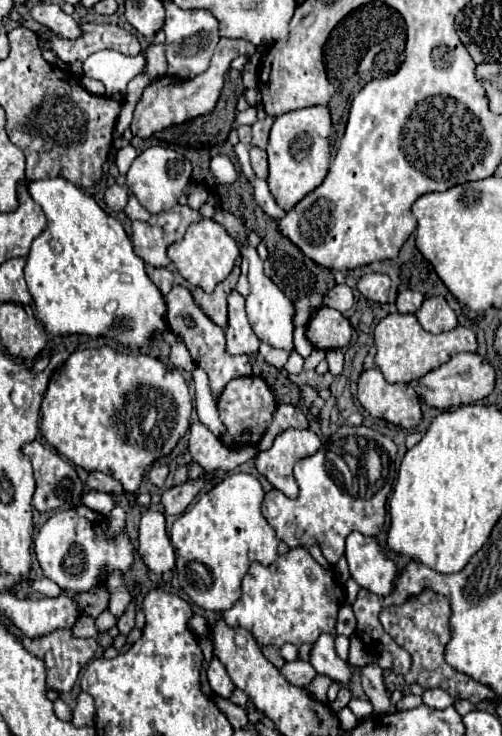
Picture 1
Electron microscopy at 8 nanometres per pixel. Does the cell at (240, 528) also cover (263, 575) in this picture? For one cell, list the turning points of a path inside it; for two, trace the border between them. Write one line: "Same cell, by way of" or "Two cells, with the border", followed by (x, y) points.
Two cells, with the border (241, 592), (241, 581), (246, 575), (250, 564), (252, 562), (260, 562), (260, 564), (265, 565), (272, 564), (272, 562), (278, 559), (281, 552)

